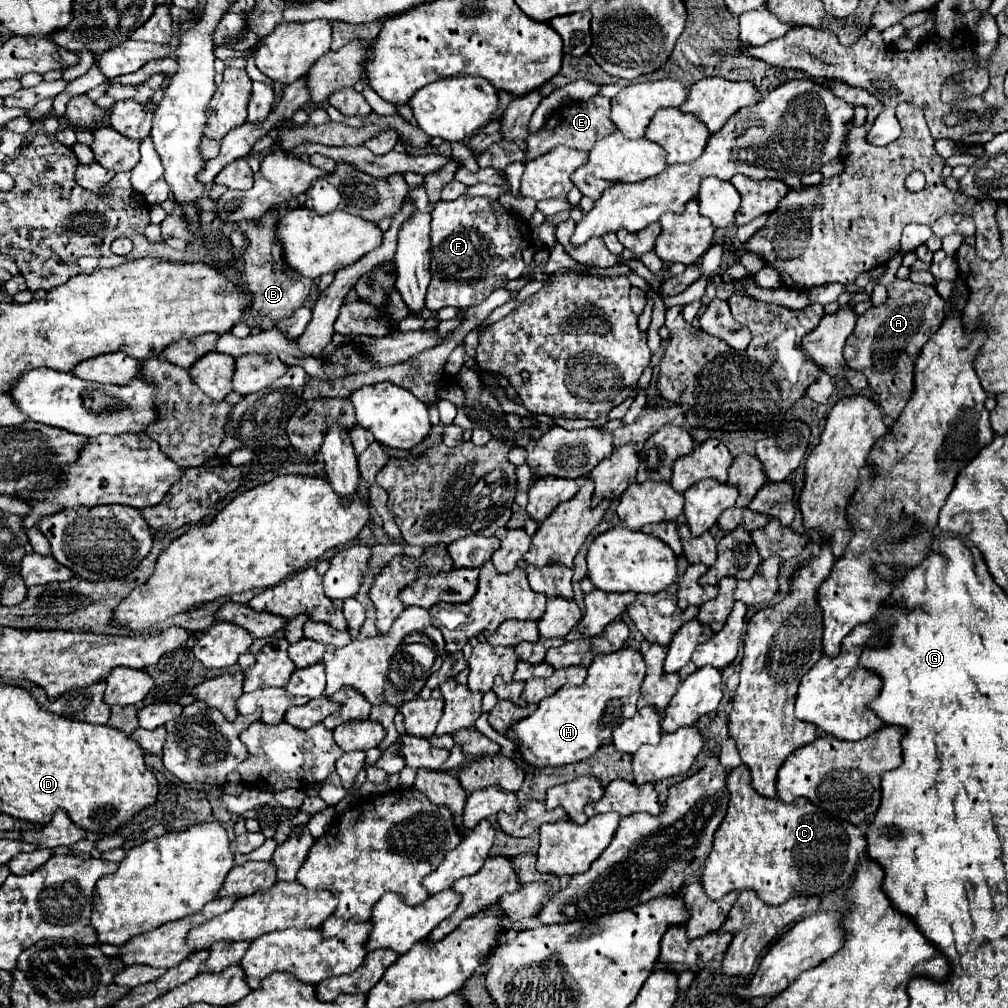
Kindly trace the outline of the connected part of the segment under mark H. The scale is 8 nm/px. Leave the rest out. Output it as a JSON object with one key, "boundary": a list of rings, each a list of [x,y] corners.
{"boundary":[[[633,648],[597,656],[581,686],[563,686],[557,694],[541,700],[529,718],[515,722],[515,726],[507,730],[507,738],[519,746],[521,758],[535,768],[565,766],[585,760],[593,756],[605,740],[611,740],[615,726],[623,724],[623,720],[637,712],[635,704],[643,678],[645,662],[641,652]]]}

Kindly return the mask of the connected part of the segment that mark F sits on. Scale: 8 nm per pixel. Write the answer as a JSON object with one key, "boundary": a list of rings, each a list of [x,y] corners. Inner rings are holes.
{"boundary":[[[461,196],[453,202],[441,200],[431,216],[431,284],[425,298],[429,310],[481,304],[493,290],[523,276],[521,252],[529,246],[529,224],[521,216],[513,218],[495,198]]]}

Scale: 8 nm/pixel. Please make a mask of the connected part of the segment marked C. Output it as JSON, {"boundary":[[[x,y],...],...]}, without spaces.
{"boundary":[[[739,766],[729,772],[729,810],[717,828],[713,850],[705,860],[701,884],[709,898],[719,900],[729,892],[755,890],[771,906],[793,896],[825,896],[843,886],[865,850],[865,834],[851,822],[821,818],[809,800],[783,804],[779,798],[763,798],[751,788],[751,772]]]}

